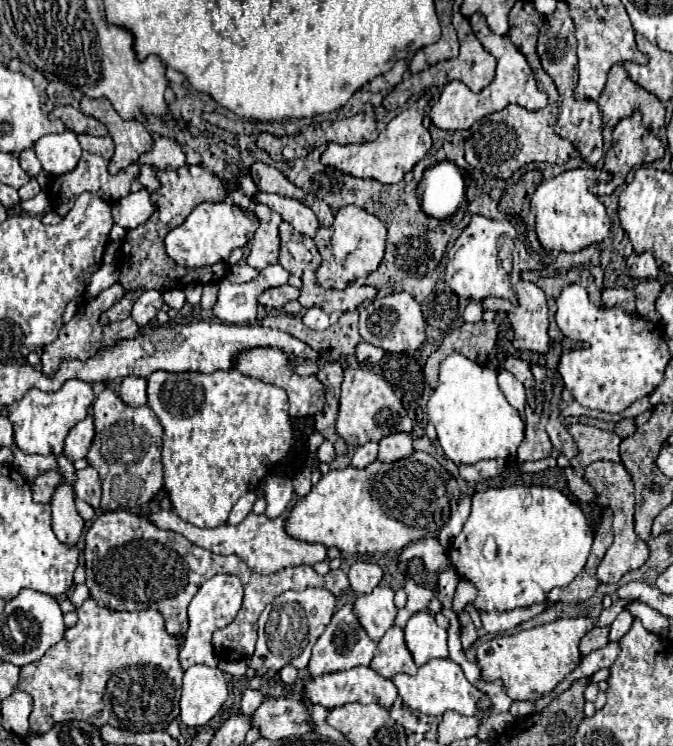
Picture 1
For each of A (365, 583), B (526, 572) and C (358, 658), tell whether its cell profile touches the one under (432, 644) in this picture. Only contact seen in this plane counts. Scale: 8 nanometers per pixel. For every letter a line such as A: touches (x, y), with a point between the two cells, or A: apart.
A: apart
B: apart
C: apart

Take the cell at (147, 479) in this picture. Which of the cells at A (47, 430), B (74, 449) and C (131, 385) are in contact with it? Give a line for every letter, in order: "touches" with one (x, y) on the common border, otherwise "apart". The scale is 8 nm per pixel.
A: touches (93, 403)
B: touches (94, 429)
C: touches (128, 404)

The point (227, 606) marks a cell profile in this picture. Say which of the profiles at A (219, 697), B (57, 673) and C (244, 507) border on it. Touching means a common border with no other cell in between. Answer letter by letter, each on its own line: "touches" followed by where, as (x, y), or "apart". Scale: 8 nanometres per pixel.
A: touches (200, 663)
B: touches (178, 654)
C: apart

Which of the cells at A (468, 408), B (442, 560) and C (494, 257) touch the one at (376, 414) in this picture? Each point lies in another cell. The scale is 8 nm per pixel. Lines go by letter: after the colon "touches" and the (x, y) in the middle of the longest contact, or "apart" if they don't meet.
A: apart
B: apart
C: apart

